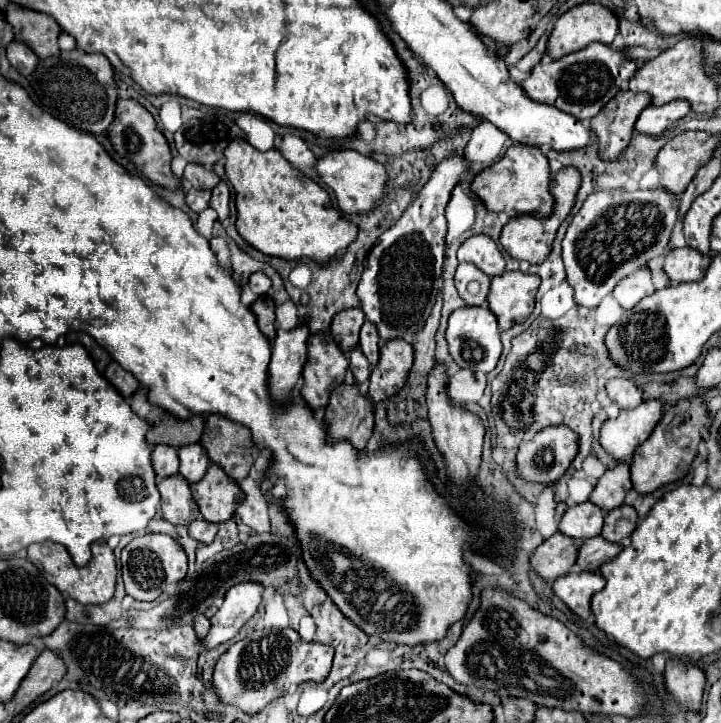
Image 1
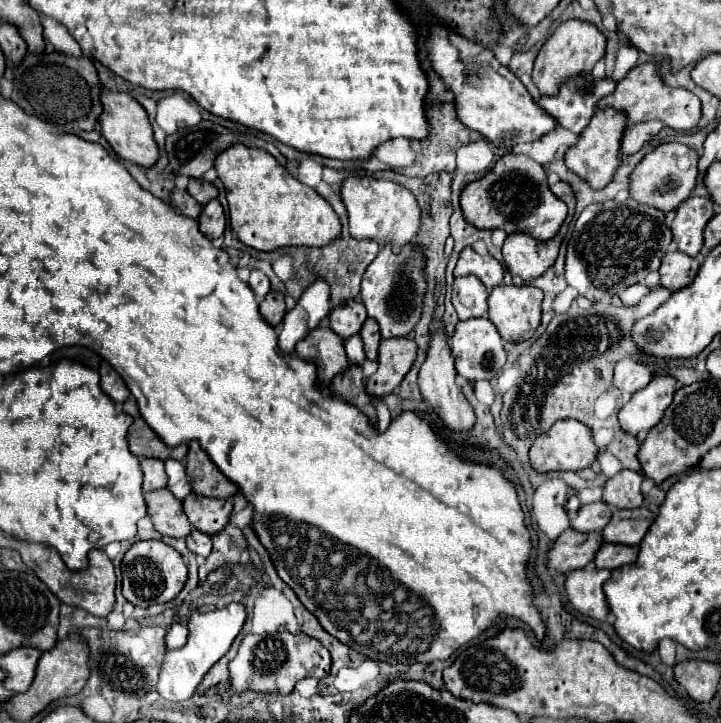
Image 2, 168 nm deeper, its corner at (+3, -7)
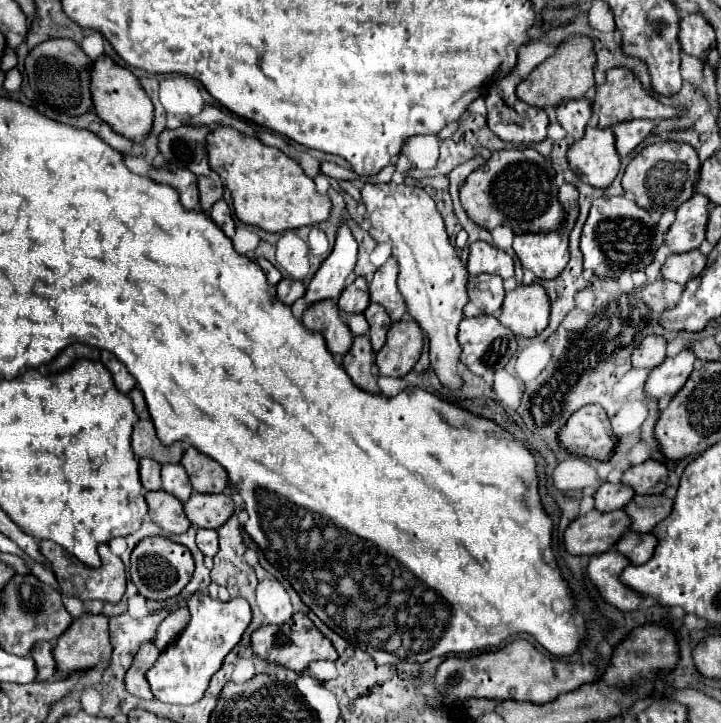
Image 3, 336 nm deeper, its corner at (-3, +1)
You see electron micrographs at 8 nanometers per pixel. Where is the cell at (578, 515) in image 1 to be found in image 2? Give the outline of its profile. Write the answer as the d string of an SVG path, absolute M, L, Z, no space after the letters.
M601 500L581 506L577 516L571 520L571 528L577 532L601 532L611 520L611 514L613 508Z

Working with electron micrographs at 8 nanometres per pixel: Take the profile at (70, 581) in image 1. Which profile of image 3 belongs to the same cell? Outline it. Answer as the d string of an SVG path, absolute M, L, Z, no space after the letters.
M43 540L41 542L41 554L49 560L57 582L61 586L61 594L63 596L77 596L81 600L105 600L105 602L119 602L121 596L125 594L125 566L121 562L119 556L115 556L107 544L99 544L99 556L101 556L101 566L99 568L89 568L85 564L81 564L75 556L71 556L67 550L63 550L61 546L57 546L51 540Z

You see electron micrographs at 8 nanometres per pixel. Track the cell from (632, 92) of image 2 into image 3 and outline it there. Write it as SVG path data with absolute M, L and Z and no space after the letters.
M611 68L611 70L607 70L603 88L601 88L601 84L595 86L595 96L593 96L593 102L591 102L591 110L597 116L597 126L599 128L611 128L611 126L615 126L619 122L627 122L627 120L635 120L635 118L657 120L657 118L673 118L673 116L681 114L679 108L663 106L651 94L647 94L641 88L639 80L625 68Z

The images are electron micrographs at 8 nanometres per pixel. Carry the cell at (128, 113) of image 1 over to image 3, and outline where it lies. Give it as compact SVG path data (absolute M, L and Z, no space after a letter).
M99 56L93 62L91 72L91 98L97 116L107 122L115 132L123 134L125 138L131 138L135 142L141 142L147 132L151 130L153 122L153 104L147 98L145 90L141 88L139 80L131 74L131 70L115 64L109 56Z

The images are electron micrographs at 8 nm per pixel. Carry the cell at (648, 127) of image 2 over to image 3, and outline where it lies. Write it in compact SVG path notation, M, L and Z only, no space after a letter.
M629 120L629 122L615 124L611 130L613 130L613 136L615 136L615 148L617 148L619 156L627 156L653 130L653 122L649 122L649 120Z

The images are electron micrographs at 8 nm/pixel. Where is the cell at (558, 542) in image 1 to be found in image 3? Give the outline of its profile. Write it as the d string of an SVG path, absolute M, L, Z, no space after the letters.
M591 510L585 516L579 516L577 520L573 520L567 530L565 530L565 548L569 554L601 554L611 550L619 538L629 530L629 516L623 510L615 510L615 512L599 512L599 510Z

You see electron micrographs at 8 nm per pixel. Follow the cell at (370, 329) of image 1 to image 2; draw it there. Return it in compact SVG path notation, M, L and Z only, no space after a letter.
M367 318L367 322L363 324L361 332L359 332L363 344L365 344L365 354L369 360L377 360L377 348L379 348L379 328L377 328L377 322L373 318Z

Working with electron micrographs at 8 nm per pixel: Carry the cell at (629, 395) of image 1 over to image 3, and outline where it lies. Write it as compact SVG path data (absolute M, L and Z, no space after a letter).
M647 336L633 352L633 366L653 370L665 360L665 352L667 352L667 340L663 336Z

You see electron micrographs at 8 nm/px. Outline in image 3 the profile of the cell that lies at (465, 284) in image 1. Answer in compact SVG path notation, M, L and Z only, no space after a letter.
M479 274L479 276L469 276L469 304L465 306L465 316L481 316L481 314L497 314L505 290L503 290L503 280L499 276L491 274Z

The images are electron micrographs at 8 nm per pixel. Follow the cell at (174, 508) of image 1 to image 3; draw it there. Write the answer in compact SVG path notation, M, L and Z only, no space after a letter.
M157 490L157 492L147 492L145 500L149 504L151 520L165 532L183 534L191 526L191 522L183 512L183 504L175 496L163 490Z

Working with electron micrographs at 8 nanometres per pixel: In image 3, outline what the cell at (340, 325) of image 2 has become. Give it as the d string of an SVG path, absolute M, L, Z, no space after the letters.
M355 278L341 294L339 308L349 314L363 314L369 306L369 286L365 278Z

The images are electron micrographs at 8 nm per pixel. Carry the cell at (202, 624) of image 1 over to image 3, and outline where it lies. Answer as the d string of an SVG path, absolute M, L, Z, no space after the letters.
M183 606L183 608L177 608L175 612L171 612L157 628L157 638L155 638L155 646L159 650L163 650L167 644L171 644L181 632L183 628L189 624L189 610Z

